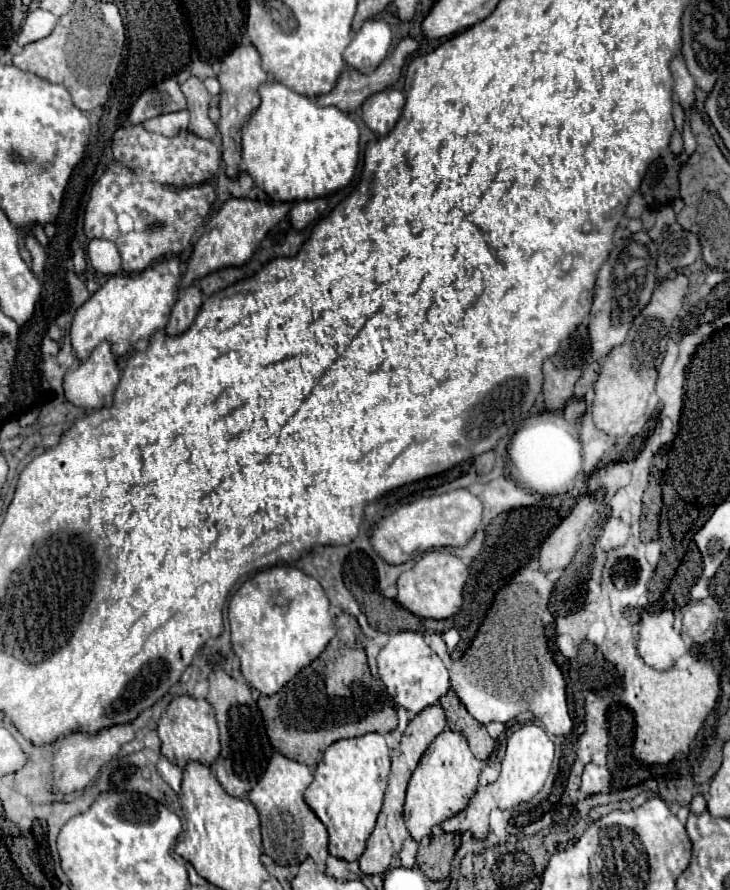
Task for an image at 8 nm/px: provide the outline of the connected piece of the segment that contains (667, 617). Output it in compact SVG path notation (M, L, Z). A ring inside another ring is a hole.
M670 610L658 614L644 612L644 618L640 622L638 652L654 670L670 670L676 660L688 652L688 646L672 628L672 622L674 616Z

